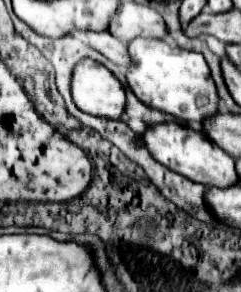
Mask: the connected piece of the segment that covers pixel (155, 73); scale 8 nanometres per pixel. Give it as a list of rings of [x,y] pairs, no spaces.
[[[134,39],[128,49],[134,61],[126,73],[128,85],[142,103],[182,121],[204,121],[218,113],[220,97],[200,53],[174,47],[162,39]]]

